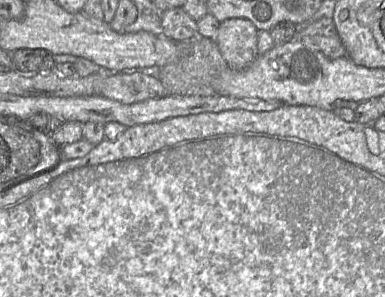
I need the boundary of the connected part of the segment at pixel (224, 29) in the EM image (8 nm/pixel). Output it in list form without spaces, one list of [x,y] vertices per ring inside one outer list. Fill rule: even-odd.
[[[231,18],[220,23],[215,42],[232,70],[250,66],[258,57],[258,29],[244,18]]]

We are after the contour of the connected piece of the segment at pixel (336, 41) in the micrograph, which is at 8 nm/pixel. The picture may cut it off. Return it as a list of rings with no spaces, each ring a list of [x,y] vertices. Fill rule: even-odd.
[[[321,18],[296,33],[292,41],[298,41],[311,50],[319,51],[329,59],[347,56],[332,18]]]

